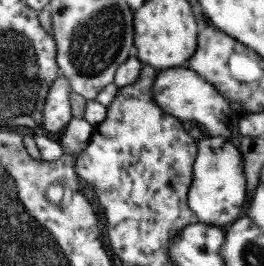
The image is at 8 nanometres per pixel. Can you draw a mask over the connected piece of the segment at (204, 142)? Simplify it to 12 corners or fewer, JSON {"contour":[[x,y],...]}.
{"contour":[[192,128],[186,196],[196,222],[220,227],[244,213],[235,142]]}

